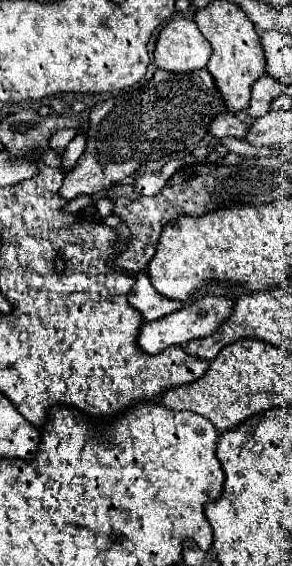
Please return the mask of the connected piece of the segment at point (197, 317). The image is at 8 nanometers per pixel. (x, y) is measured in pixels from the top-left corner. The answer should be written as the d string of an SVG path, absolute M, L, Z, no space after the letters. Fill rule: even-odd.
M204 296L204 298L184 306L182 310L168 314L166 318L158 318L154 322L144 322L140 336L138 336L138 344L142 346L144 352L158 354L172 344L186 344L194 338L210 336L218 330L218 324L222 324L230 316L230 312L232 312L232 300L228 296Z

